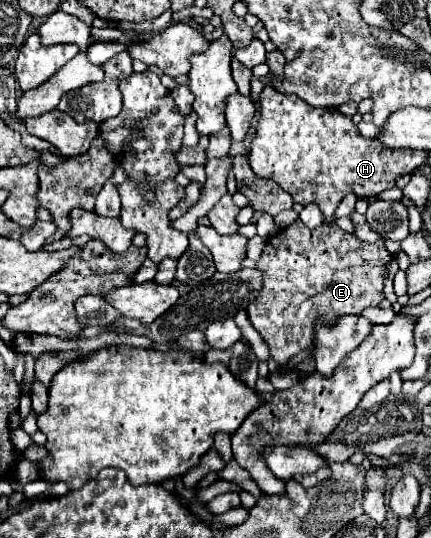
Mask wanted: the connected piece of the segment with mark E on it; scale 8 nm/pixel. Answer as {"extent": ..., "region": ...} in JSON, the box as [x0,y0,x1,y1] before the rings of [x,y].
{"extent":[248,221,392,365],"region":[[[294,221],[290,227],[278,231],[278,235],[270,237],[264,253],[256,265],[266,277],[266,285],[262,287],[258,299],[248,307],[248,319],[254,329],[262,335],[262,339],[270,345],[272,359],[278,365],[288,363],[300,351],[312,347],[314,341],[314,325],[322,321],[326,325],[334,325],[344,315],[360,315],[366,307],[378,307],[384,299],[384,263],[390,261],[392,255],[384,249],[384,245],[370,245],[358,241],[354,235],[342,231],[338,225],[322,223],[316,229],[308,229],[302,221]]]}

